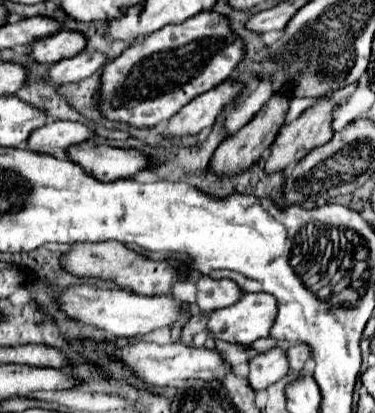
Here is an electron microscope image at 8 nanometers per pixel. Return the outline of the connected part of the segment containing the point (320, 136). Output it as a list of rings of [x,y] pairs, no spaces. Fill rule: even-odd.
[[[329,95],[325,99],[319,99],[317,105],[309,107],[307,111],[303,111],[301,117],[297,117],[295,121],[283,125],[281,131],[279,131],[279,135],[277,135],[277,139],[271,145],[269,157],[263,163],[265,173],[285,171],[291,163],[301,161],[311,149],[315,149],[315,147],[323,145],[325,141],[329,141],[331,139],[331,113],[333,113],[333,107],[335,107],[335,101],[333,101],[333,95]]]

